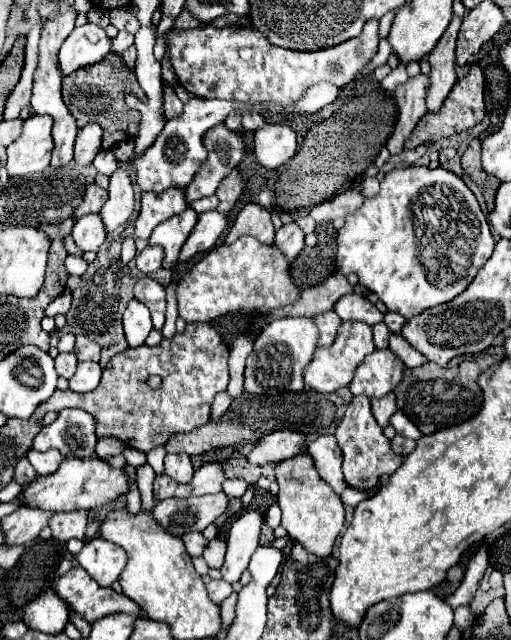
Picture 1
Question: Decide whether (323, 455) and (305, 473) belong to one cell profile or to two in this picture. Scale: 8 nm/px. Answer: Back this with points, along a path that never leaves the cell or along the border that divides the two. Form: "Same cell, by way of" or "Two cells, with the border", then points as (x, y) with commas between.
Two cells, with the border (305, 449), (311, 454), (311, 459), (314, 459), (319, 477), (322, 477), (330, 484), (332, 490), (339, 495)

